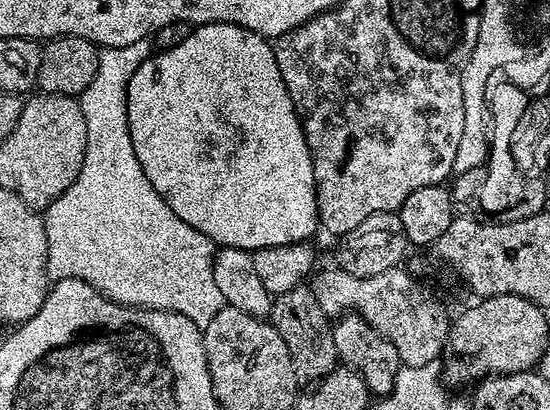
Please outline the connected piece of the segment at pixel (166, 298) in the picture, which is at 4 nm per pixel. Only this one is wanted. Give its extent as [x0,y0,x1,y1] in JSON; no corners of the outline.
[42,40,226,331]

